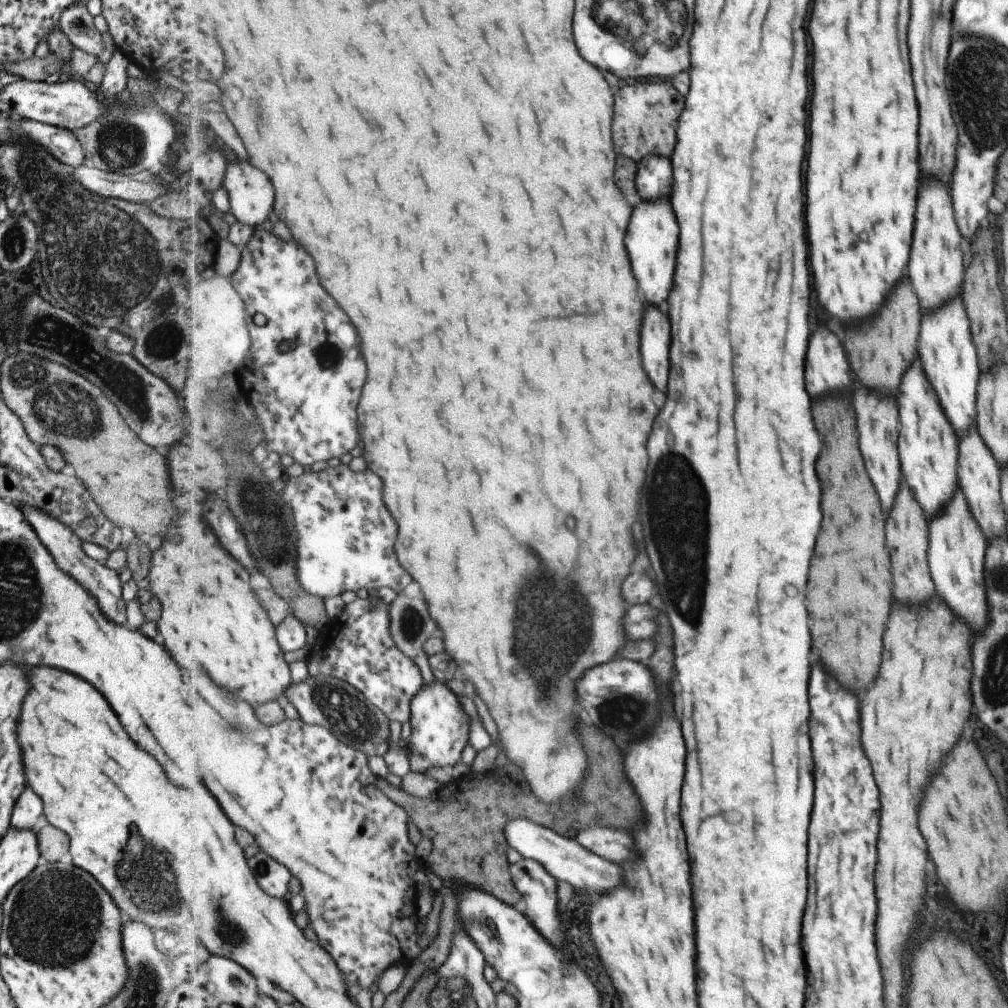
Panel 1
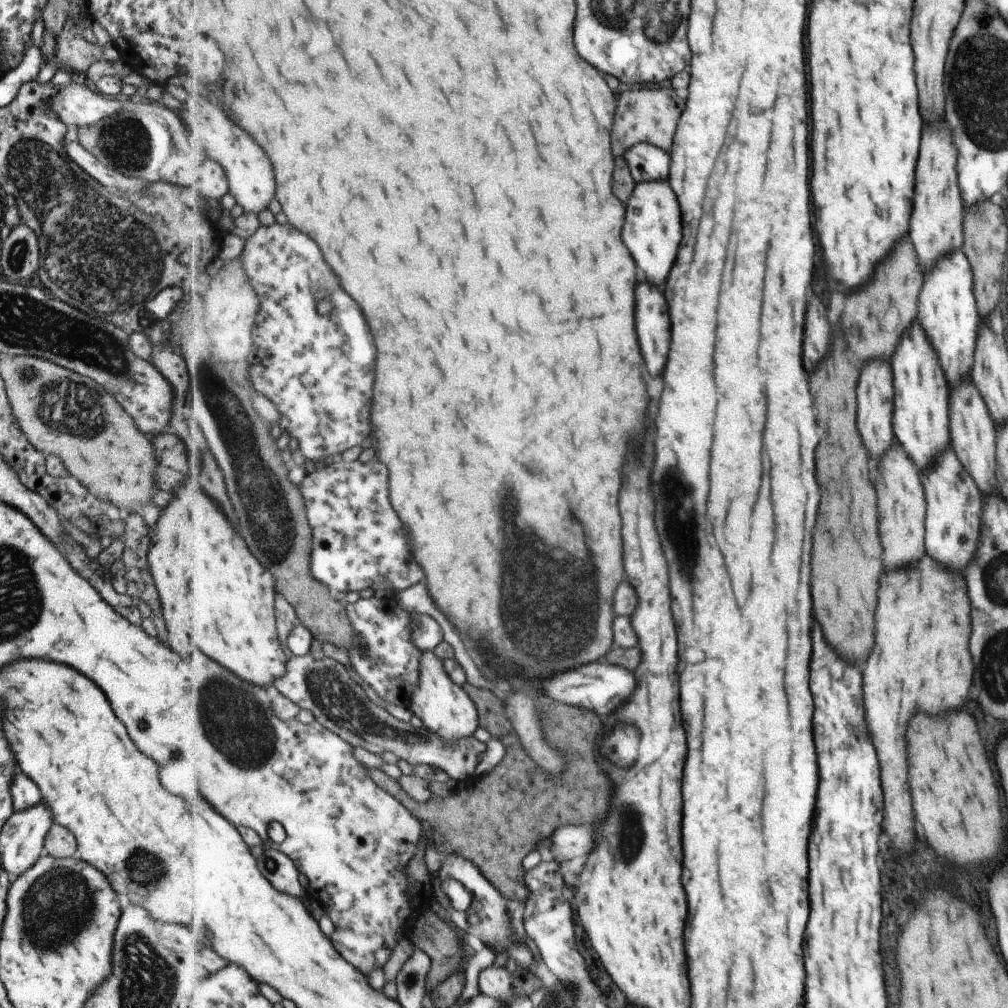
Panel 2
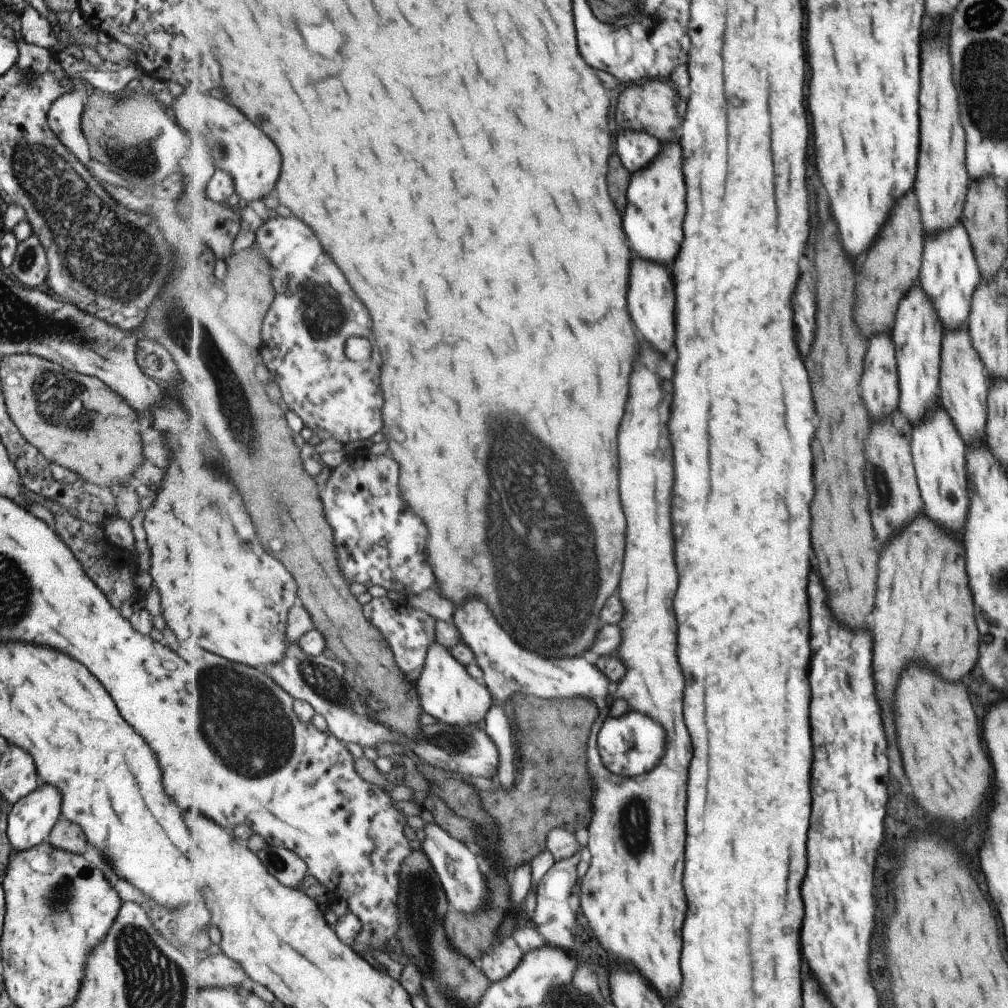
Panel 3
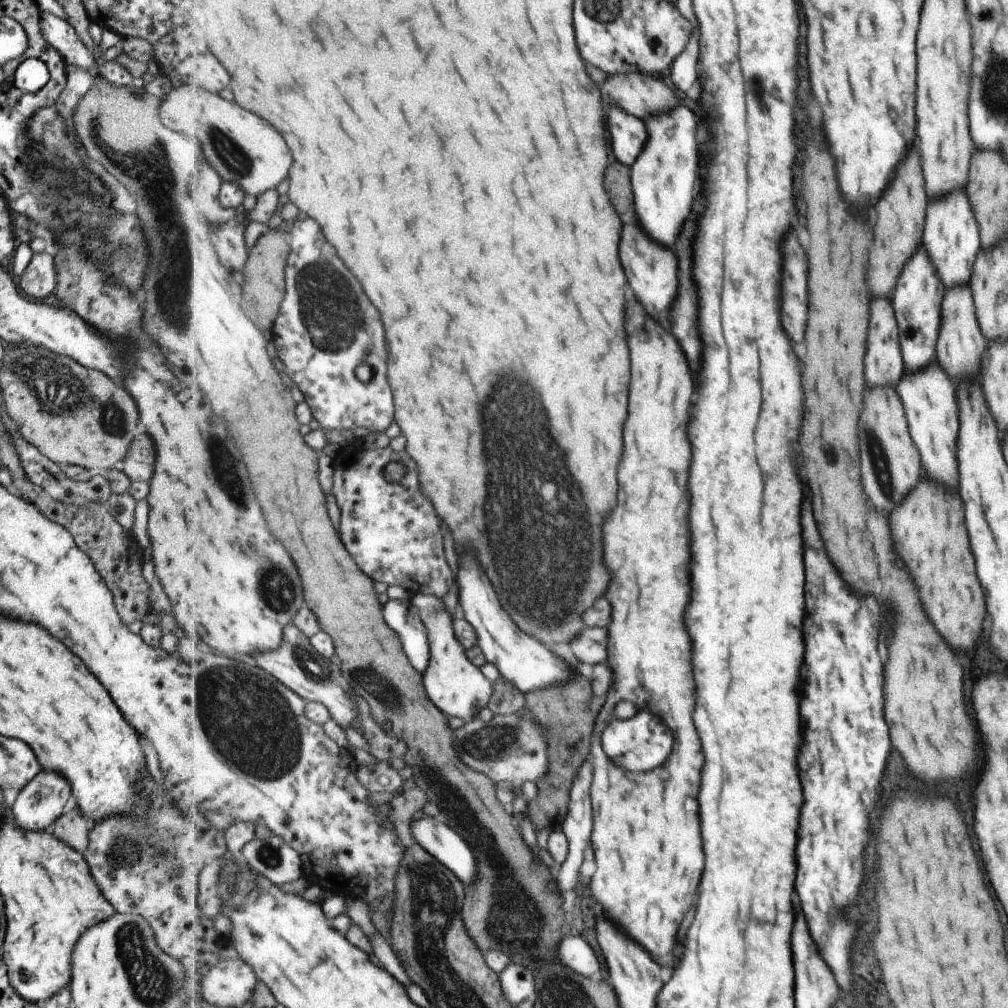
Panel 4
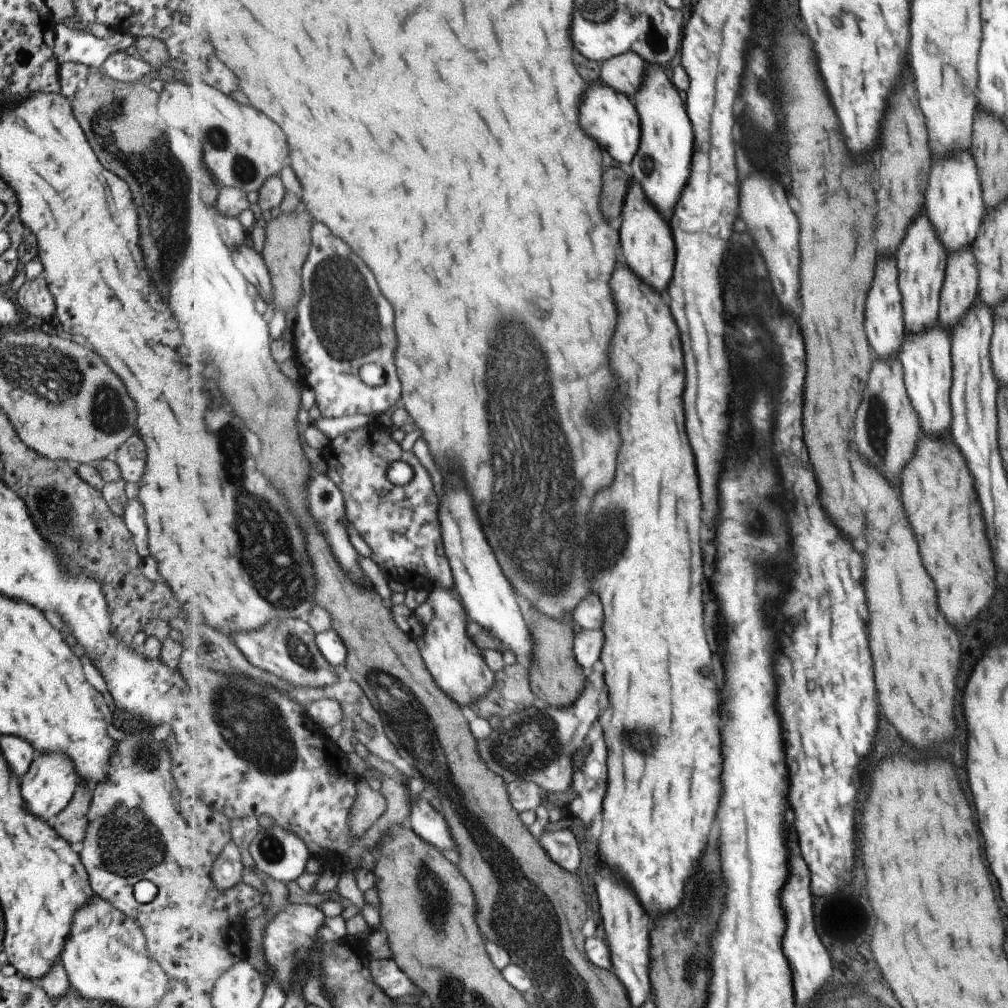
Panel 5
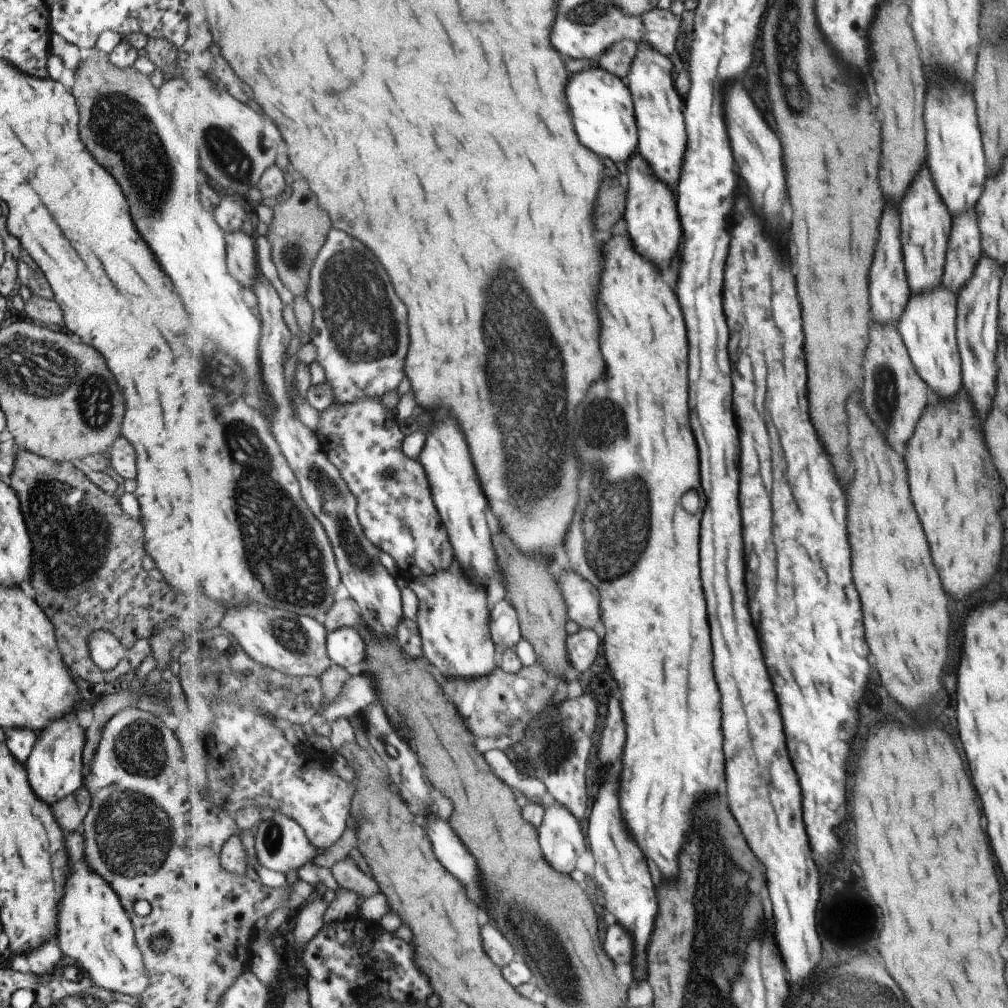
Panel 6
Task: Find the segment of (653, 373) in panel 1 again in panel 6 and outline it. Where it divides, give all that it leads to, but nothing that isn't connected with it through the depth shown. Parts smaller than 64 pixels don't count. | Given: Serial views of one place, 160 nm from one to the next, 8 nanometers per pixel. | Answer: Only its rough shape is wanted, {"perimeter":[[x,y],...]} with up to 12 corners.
{"perimeter":[[637,151],[625,222],[637,250],[667,266],[683,238],[679,196]]}

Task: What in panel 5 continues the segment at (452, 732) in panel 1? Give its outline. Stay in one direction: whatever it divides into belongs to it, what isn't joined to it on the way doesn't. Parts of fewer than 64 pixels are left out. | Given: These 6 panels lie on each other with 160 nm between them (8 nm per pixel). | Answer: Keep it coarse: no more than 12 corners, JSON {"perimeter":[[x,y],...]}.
{"perimeter":[[437,587],[414,611],[415,639],[441,690],[471,706],[496,672],[467,608]]}

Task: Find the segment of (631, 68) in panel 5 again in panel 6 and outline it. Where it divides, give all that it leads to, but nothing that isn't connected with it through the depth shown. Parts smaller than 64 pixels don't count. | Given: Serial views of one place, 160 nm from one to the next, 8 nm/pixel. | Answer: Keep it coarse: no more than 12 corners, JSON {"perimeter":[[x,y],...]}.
{"perimeter":[[638,42],[611,45],[598,63],[627,80]]}

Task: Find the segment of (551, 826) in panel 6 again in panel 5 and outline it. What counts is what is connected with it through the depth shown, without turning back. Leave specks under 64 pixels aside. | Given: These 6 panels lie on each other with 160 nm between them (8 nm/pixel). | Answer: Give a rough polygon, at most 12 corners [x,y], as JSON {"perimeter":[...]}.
{"perimeter":[[571,828],[544,830],[540,843],[559,866],[579,870],[579,842]]}

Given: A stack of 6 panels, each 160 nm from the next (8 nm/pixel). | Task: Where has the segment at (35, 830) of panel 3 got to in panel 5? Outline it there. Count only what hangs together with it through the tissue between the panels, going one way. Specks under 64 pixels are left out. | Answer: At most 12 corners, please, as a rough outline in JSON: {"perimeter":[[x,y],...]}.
{"perimeter":[[63,752],[35,753],[19,778],[26,809],[50,822],[77,784]]}

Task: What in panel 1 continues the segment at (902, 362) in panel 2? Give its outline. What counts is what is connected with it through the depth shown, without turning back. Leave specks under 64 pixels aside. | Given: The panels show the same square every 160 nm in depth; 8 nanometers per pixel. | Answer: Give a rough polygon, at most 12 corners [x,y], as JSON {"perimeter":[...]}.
{"perimeter":[[921,372],[901,378],[903,480],[927,522],[955,493],[953,426]]}

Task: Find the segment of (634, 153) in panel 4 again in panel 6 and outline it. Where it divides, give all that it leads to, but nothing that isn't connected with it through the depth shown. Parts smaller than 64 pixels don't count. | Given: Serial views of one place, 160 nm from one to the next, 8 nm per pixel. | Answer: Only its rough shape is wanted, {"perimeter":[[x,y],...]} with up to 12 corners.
{"perimeter":[[575,74],[567,100],[589,150],[625,162],[640,148],[625,79]]}

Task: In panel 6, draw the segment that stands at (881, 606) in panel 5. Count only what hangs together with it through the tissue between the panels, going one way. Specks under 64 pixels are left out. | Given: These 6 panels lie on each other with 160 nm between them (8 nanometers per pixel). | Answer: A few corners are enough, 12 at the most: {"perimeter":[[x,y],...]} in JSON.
{"perimeter":[[849,400],[865,642],[907,710],[939,690],[947,596],[903,458]]}

